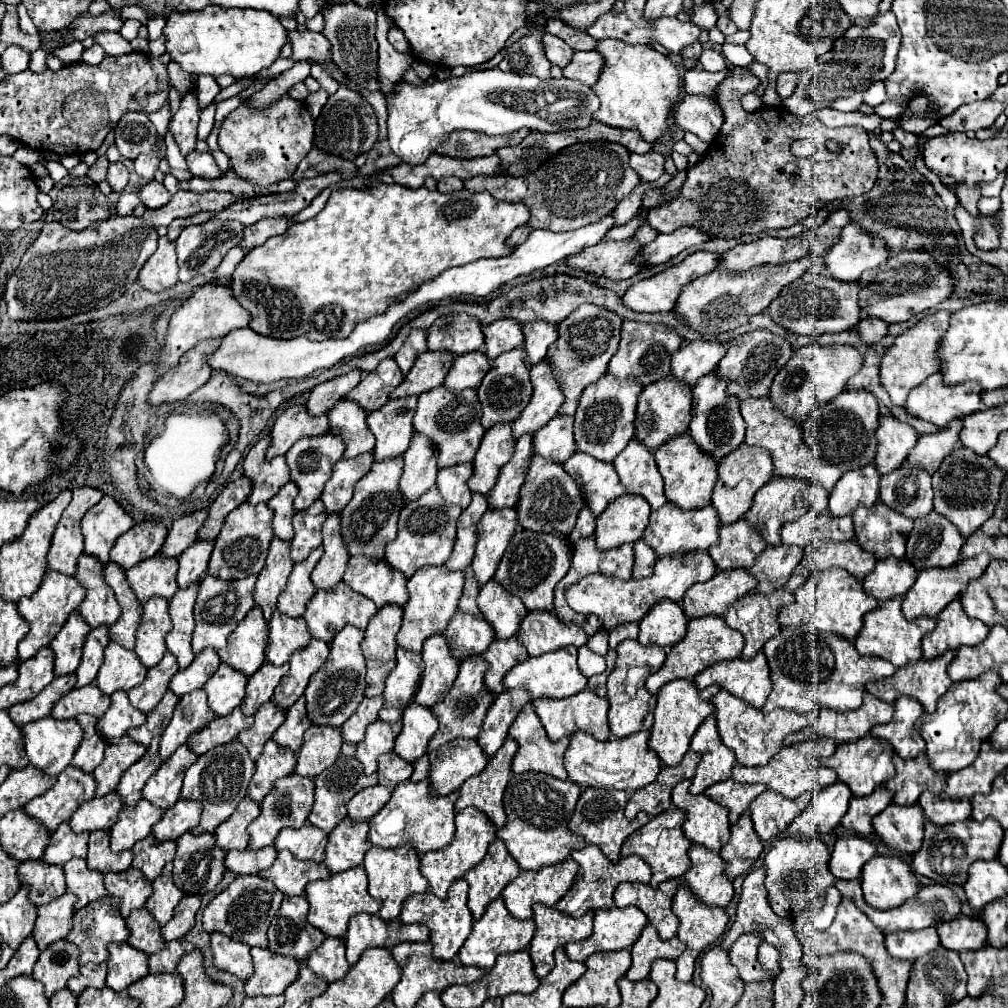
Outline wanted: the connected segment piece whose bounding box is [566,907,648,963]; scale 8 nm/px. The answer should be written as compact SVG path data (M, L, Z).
M610 907L596 909L594 913L594 933L588 939L566 945L566 955L572 961L582 963L596 951L630 949L648 923L638 907Z

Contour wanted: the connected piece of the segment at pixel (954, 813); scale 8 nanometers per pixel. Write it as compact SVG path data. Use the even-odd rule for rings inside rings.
M924 791L918 803L922 805L924 815L938 825L966 821L972 813L970 799L946 799L946 797L934 795L932 791Z

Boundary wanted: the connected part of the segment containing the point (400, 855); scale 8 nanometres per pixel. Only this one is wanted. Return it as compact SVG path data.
M400 845L394 849L384 849L384 847L372 847L366 857L364 857L364 869L368 873L368 891L374 899L382 901L382 909L378 915L384 921L394 921L400 915L400 907L406 901L406 897L424 893L428 889L426 877L420 873L420 855L412 845Z

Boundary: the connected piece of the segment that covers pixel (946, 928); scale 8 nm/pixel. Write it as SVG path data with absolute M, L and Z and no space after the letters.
M960 915L954 921L938 925L940 943L946 949L964 951L964 949L980 949L986 945L986 925L980 917Z

